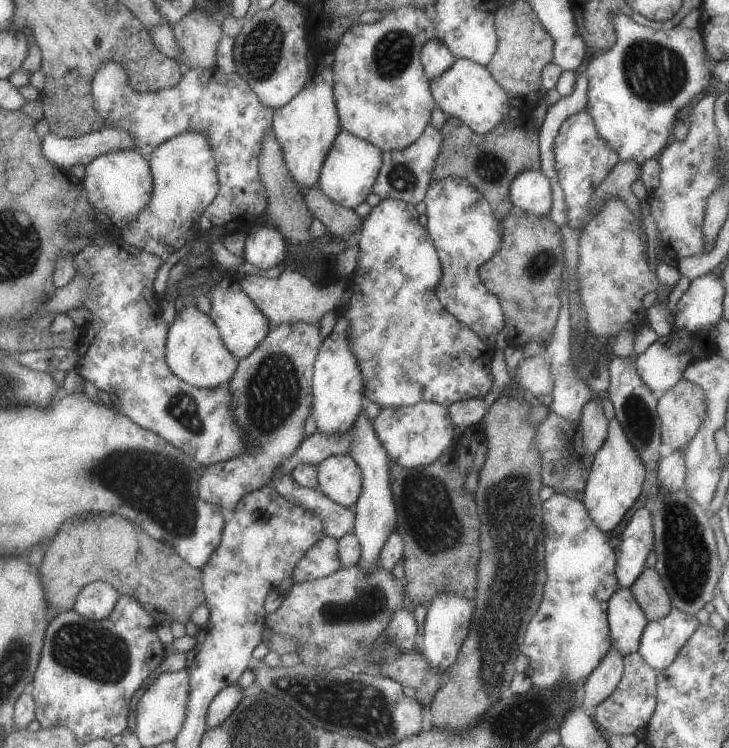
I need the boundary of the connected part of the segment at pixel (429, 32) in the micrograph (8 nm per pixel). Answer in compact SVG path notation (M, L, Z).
M399 7L383 12L383 18L373 24L354 24L339 36L332 67L343 131L376 144L383 152L403 150L420 137L436 106L430 78L420 61L420 50L435 33L429 11Z

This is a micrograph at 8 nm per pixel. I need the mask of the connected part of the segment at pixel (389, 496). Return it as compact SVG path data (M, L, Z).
M364 412L354 426L354 441L351 456L360 464L364 472L364 492L358 500L356 509L356 535L362 544L362 557L357 565L367 574L380 568L382 550L392 534L397 530L398 512L392 489L390 464L393 458L383 446L373 426Z

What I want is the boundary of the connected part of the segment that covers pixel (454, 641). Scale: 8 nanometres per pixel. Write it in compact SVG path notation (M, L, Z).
M453 591L436 592L435 598L427 604L423 624L423 640L419 650L434 669L445 672L456 659L460 644L467 636L473 611L474 606L471 606L470 600Z

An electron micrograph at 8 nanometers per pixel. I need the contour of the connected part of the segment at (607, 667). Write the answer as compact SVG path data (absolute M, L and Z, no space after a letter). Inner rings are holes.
M610 648L591 671L581 687L583 709L597 706L615 690L624 669L622 657L616 650Z

